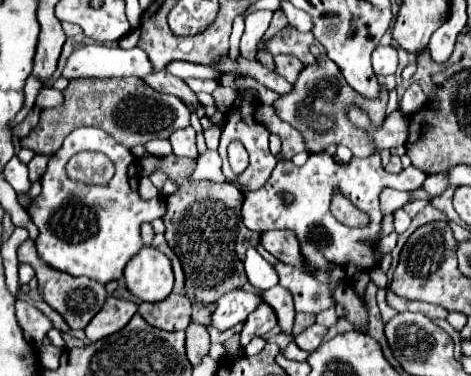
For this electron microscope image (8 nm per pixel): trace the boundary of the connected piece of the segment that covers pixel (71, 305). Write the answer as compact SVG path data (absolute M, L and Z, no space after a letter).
M30 239L24 241L18 247L18 261L28 263L36 271L36 279L40 283L40 293L42 293L44 301L66 319L66 323L70 325L70 329L84 329L86 323L102 309L102 305L106 301L106 295L108 295L102 283L92 281L88 277L74 277L74 275L68 275L64 271L58 271L58 269L50 267L48 263L44 263L40 259L40 255L36 251L36 245Z

